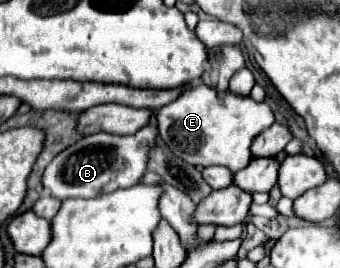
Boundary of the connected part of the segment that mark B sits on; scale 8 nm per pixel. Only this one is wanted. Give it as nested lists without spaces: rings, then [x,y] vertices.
[[[146,125],[138,133],[124,135],[124,137],[106,135],[106,133],[82,137],[80,141],[66,147],[62,153],[58,153],[48,163],[48,167],[44,169],[44,175],[42,175],[42,185],[44,185],[44,189],[50,191],[52,197],[56,197],[60,201],[70,199],[70,197],[90,199],[96,195],[98,197],[108,195],[116,189],[132,187],[138,183],[138,179],[146,171],[148,151],[150,151],[150,147],[154,147],[156,135],[158,135],[156,127]]]

